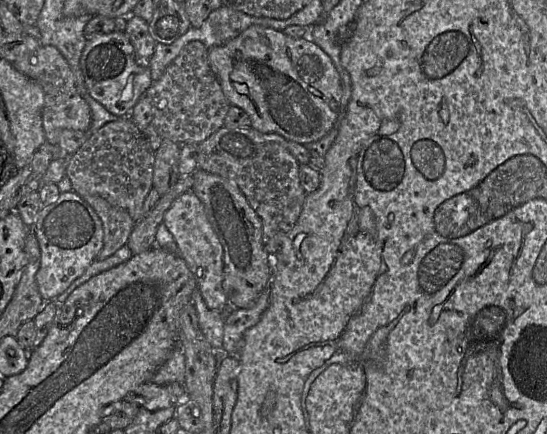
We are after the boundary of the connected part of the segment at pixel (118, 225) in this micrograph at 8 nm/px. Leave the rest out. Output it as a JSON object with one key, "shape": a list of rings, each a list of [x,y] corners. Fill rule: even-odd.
{"shape":[[[87,195],[81,197],[94,209],[102,222],[103,247],[96,256],[96,260],[104,260],[127,244],[136,223],[126,210],[112,206],[100,196]]]}

